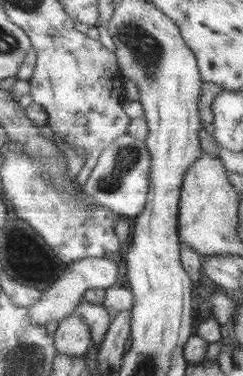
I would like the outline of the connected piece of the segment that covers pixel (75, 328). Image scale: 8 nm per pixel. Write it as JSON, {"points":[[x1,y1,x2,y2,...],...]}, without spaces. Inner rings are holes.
{"points":[[78,311,70,314,68,318,64,318,58,324,54,336,59,354,84,357,92,347,92,326,84,320,84,316,81,316]]}

